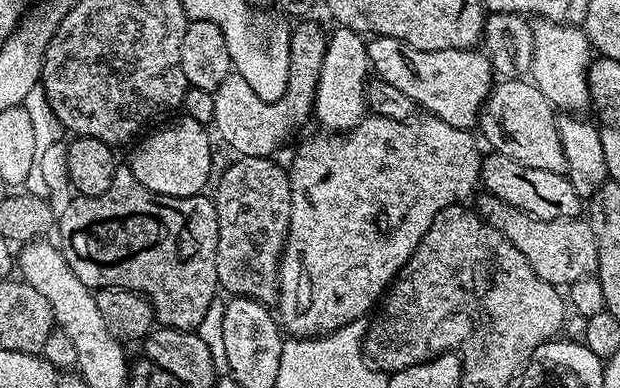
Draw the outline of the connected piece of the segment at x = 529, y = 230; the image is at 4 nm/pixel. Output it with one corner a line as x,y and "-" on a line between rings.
485,192
480,201
478,212
485,223
494,227
522,255
526,255
526,263
534,267
538,279
546,279
546,283
557,287
567,287
578,279
593,276
598,267
598,239
594,239
594,231
587,220
567,217
566,219
538,219
526,211
518,211
518,207
510,207
494,194

